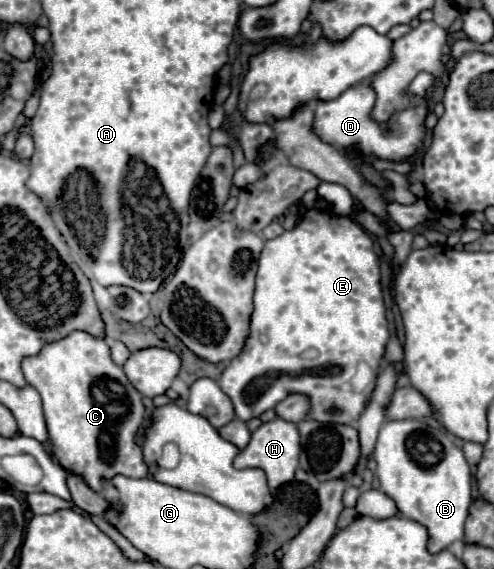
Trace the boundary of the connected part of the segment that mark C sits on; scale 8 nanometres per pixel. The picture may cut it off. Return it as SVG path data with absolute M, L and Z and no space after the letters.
M76 331L46 345L40 355L26 357L22 371L28 385L42 397L48 443L58 465L70 475L80 475L92 491L112 505L122 505L110 479L114 475L148 477L142 445L136 441L144 427L146 407L122 367L112 361L110 347L102 339Z

